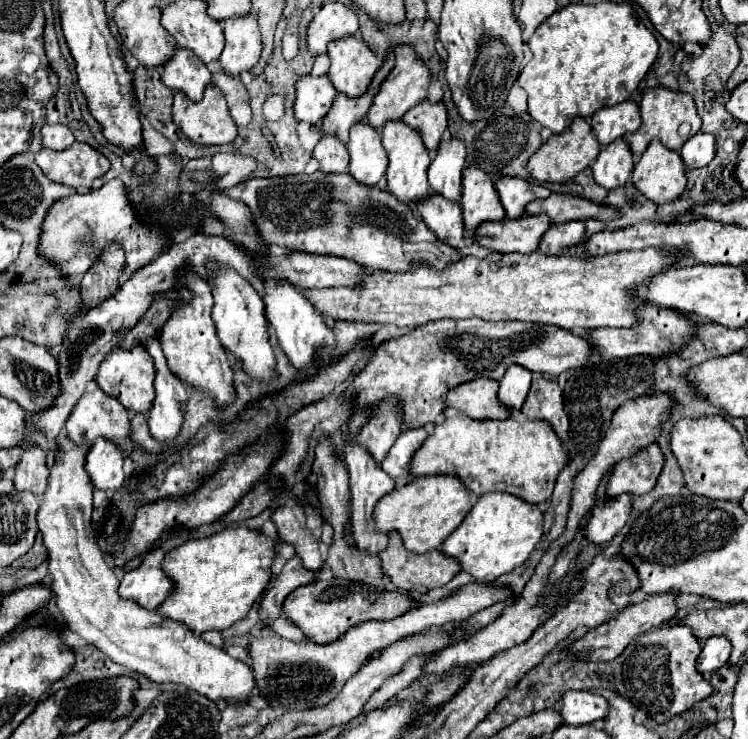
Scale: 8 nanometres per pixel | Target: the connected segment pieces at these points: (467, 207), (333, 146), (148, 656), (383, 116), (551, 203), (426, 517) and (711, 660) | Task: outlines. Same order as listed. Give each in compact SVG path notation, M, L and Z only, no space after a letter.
M470 164L462 172L462 214L464 224L470 232L476 230L478 224L492 220L500 222L506 218L506 212L500 204L498 192L494 190L494 184L490 176L480 170L476 164Z
M322 136L312 156L320 162L322 172L346 172L350 156L346 144L338 136Z
M58 436L58 444L60 448L56 450L48 488L42 496L36 520L48 548L56 604L68 628L100 648L116 664L140 672L154 682L184 684L212 702L244 702L254 688L248 664L228 656L222 648L208 644L184 624L164 618L158 612L150 612L134 600L126 600L118 594L120 574L114 574L106 564L90 524L94 484L84 466L90 446L74 444L66 436Z
M398 44L394 48L394 54L396 54L396 66L392 68L392 72L388 74L388 78L380 86L380 92L374 96L374 104L372 104L372 108L370 108L368 116L366 116L368 122L372 126L376 126L378 130L384 126L386 120L398 120L398 118L402 118L412 106L416 106L418 102L422 102L426 98L426 94L428 94L430 70L420 60L420 56L416 54L416 50L412 46Z
M550 194L546 200L534 200L526 206L526 214L546 214L552 222L570 222L570 220L616 220L618 214L614 208L594 204L586 198L574 194Z
M452 476L416 478L410 484L380 498L374 508L374 528L382 534L396 530L406 550L414 554L426 554L430 550L438 550L444 538L450 536L456 526L460 526L470 508L470 494L464 492L464 484L460 484L460 480L452 480Z
M682 624L650 630L634 640L622 664L626 696L632 700L636 708L648 712L652 720L666 722L712 694L710 682L704 680L702 674L716 672L718 668L726 666L730 652L732 652L732 644L728 644L724 636L712 636L706 640L704 646L700 646L694 632Z

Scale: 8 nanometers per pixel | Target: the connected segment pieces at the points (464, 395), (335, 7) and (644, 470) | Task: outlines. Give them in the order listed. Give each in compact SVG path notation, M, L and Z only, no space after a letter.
M476 378L452 388L446 394L446 406L472 416L474 420L506 420L508 408L498 404L498 382L492 378Z
M328 2L308 26L308 48L314 56L324 54L330 40L350 36L356 30L358 14L342 2Z
M650 444L646 448L640 448L636 456L622 460L614 466L606 496L616 498L624 492L628 494L648 494L656 486L656 478L660 476L660 468L664 466L664 456L660 452L658 444Z

